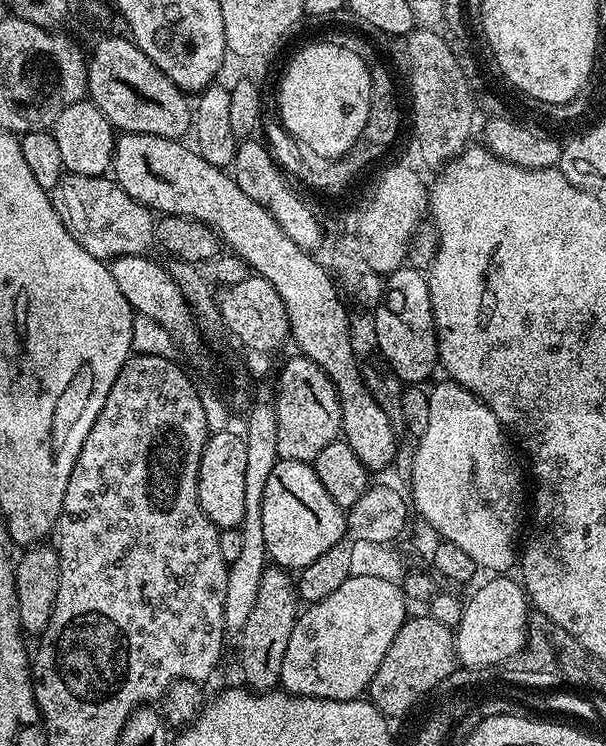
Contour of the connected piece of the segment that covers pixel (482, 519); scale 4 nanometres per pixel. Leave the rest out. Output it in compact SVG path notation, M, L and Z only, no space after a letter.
M447 378L441 379L441 384L436 384L430 388L428 397L430 398L430 423L426 425L426 434L422 434L416 441L416 453L412 456L412 496L410 494L410 504L413 509L420 511L420 516L437 532L440 540L454 542L454 546L474 558L477 569L488 571L488 574L504 574L509 571L508 567L515 565L518 560L518 540L516 535L520 532L520 511L526 508L526 496L524 500L524 480L520 477L520 468L516 465L516 460L512 457L512 452L508 449L508 444L504 441L506 429L501 424L499 418L487 408L470 390L466 390L462 385L454 383Z

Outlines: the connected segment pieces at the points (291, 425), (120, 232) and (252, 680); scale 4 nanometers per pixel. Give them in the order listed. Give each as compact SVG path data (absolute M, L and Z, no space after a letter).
M293 354L284 365L279 365L278 375L274 380L276 410L277 410L277 454L279 459L293 460L307 464L315 461L316 455L324 447L330 446L341 435L340 399L332 380L310 358Z
M65 174L60 177L55 188L51 189L50 195L52 205L58 210L66 230L70 230L70 234L76 239L78 246L82 246L82 250L86 250L86 254L105 262L111 262L117 256L126 254L139 256L147 253L148 247L153 247L156 239L156 220L152 209L147 208L145 204L139 204L134 198L130 198L130 194L126 194L126 190L122 190L116 185L115 179L109 178L107 175L74 176Z
M268 566L262 574L258 587L258 598L254 602L254 608L246 620L243 629L238 633L240 639L240 672L244 675L243 683L255 692L273 691L280 684L282 674L282 658L286 658L286 645L290 642L290 634L296 625L298 615L297 585L293 577L285 569L279 566Z

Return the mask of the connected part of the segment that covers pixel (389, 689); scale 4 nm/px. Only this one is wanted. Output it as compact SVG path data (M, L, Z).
M431 614L413 615L395 634L386 657L368 683L367 699L386 718L404 716L416 704L416 692L428 692L442 683L458 666L455 633Z

